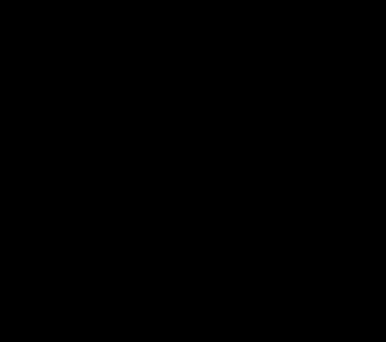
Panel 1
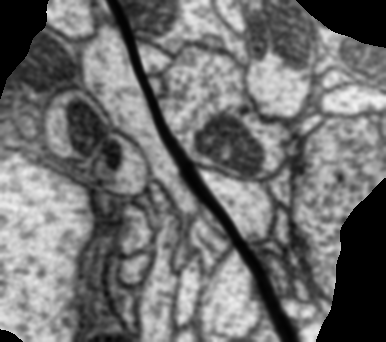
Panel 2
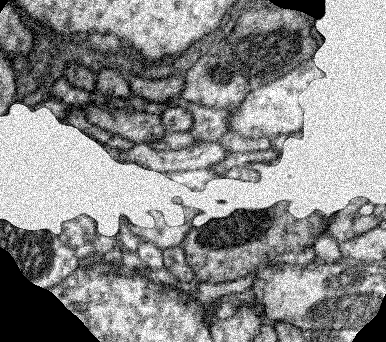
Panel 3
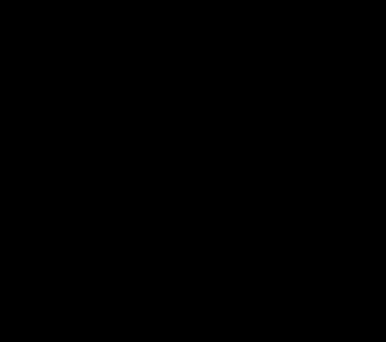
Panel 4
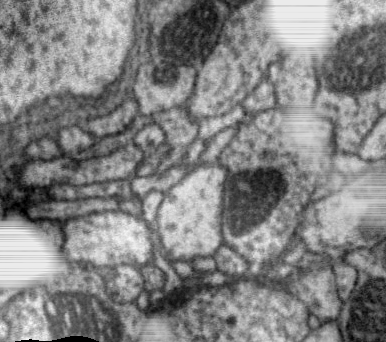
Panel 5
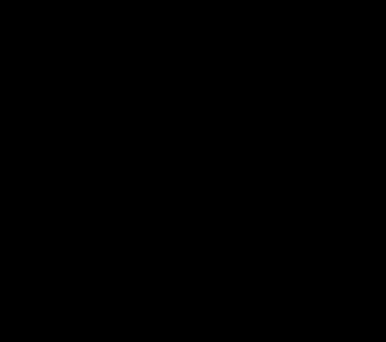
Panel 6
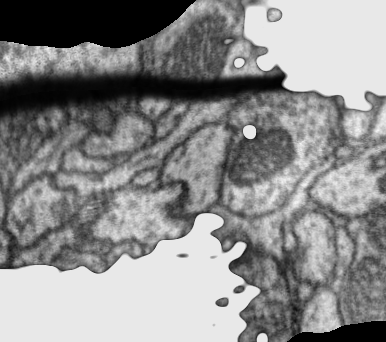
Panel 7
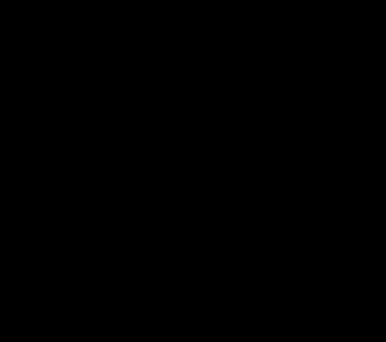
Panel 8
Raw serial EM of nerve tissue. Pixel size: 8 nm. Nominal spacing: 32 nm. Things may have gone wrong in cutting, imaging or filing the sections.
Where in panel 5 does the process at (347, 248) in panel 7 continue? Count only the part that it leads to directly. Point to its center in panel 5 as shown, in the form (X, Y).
(346, 275)

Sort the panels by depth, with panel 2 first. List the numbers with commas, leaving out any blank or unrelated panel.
2, 5, 3, 7

